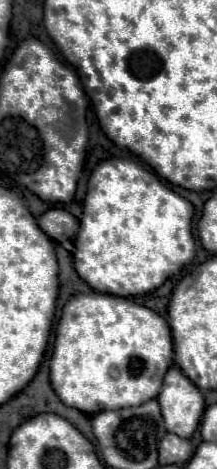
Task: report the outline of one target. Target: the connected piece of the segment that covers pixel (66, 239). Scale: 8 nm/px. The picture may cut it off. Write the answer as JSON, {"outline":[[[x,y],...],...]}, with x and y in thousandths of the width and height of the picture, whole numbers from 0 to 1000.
{"outline":[[[249,441],[249,446],[221,446],[175,467],[175,480],[221,505],[267,514],[304,535],[323,539],[341,535],[341,505],[359,493],[359,467],[341,458],[323,458],[276,441]]]}

